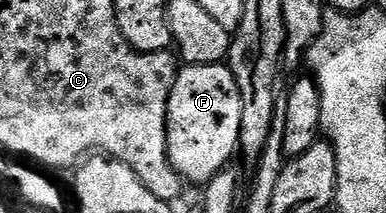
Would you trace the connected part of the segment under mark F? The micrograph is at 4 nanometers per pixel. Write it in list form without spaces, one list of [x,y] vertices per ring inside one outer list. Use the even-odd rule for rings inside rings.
[[[224,63],[220,64],[185,64],[178,71],[175,86],[169,95],[167,104],[167,146],[169,161],[182,181],[204,186],[214,180],[224,168],[230,167],[229,160],[239,152],[241,142],[241,123],[243,106],[239,86],[233,77],[233,71]]]

